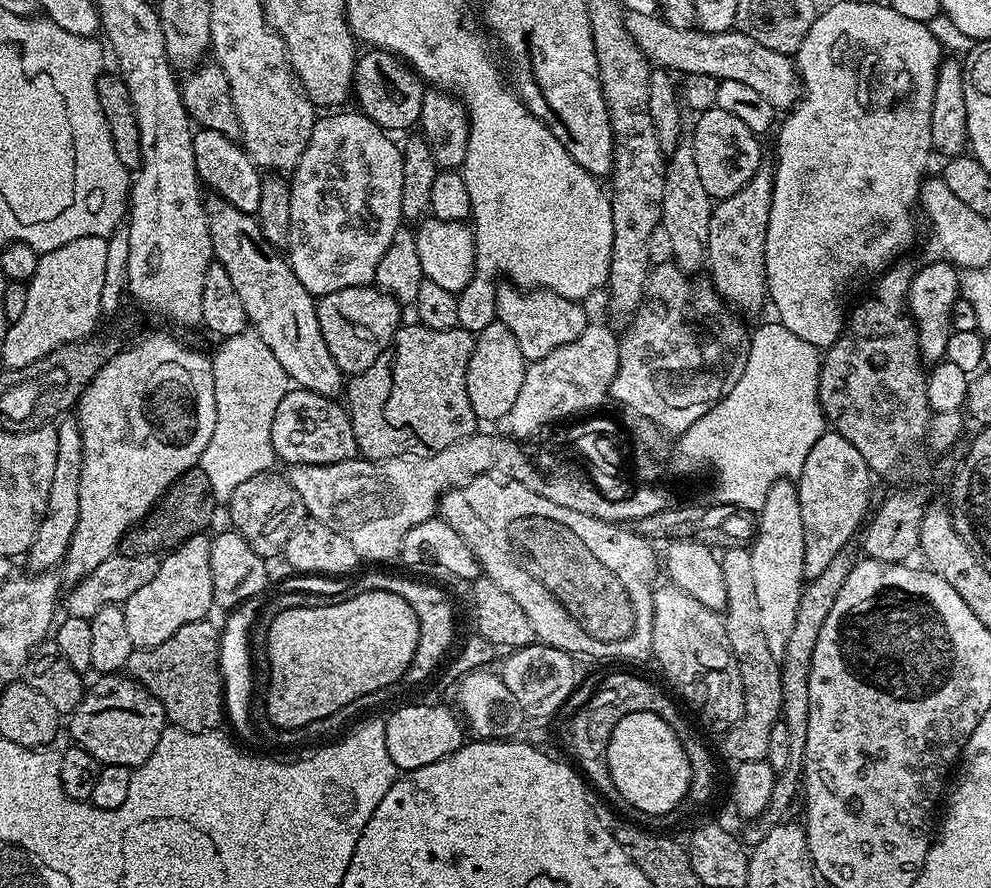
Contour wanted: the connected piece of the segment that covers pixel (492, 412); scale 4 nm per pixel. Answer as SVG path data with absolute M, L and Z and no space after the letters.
M494 319L490 326L475 333L474 350L470 354L470 362L466 366L466 394L470 398L470 406L474 410L477 421L500 420L503 421L514 407L514 401L518 399L518 393L522 390L522 378L526 378L528 364L525 361L521 348L518 347L518 338L501 320Z

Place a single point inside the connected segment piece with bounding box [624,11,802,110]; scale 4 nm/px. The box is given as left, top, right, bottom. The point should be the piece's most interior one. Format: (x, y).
(733, 55)

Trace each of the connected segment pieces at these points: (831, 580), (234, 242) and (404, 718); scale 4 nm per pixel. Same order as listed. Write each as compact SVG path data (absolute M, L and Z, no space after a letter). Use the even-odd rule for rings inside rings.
M846 546L842 551L834 554L833 561L826 566L825 570L822 570L822 574L811 577L805 583L803 594L800 595L794 627L790 630L786 650L779 661L782 678L781 720L786 726L786 734L789 735L789 761L776 775L773 793L770 794L770 802L767 803L766 810L755 820L749 820L743 825L745 828L744 832L742 831L742 840L745 845L751 846L758 843L774 825L786 820L795 796L797 799L799 795L803 779L806 733L809 726L810 666L813 665L814 648L821 634L822 625L826 622L826 617L830 614L831 607L834 606L839 590L842 590L843 583L846 582L850 570L854 567L852 550L851 547Z
M212 194L207 197L206 207L208 209L208 225L210 226L210 242L212 243L212 254L215 263L221 264L226 270L226 274L230 274L230 282L234 282L234 290L238 290L238 298L242 298L242 310L246 310L248 315L248 323L251 331L258 334L258 338L262 338L262 342L266 342L266 346L270 346L274 358L278 358L278 363L282 365L282 370L286 370L289 381L293 385L310 390L314 394L322 394L333 398L340 398L346 392L346 376L341 372L340 368L334 362L334 358L330 354L330 350L326 346L326 342L322 338L322 330L318 326L318 314L316 313L316 300L306 290L306 286L302 286L302 282L298 282L298 278L294 274L294 270L288 265L287 259L278 251L278 249L270 242L266 242L266 238L260 229L260 221L256 219L251 212L243 212L234 206L230 206L225 200L219 196Z
M404 704L386 716L386 750L390 750L396 769L407 774L422 766L430 766L430 762L446 758L465 743L465 725L456 721L457 713L449 708L443 708L440 704Z

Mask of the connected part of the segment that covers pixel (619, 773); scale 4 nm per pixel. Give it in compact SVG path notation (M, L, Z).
M639 712L638 714L626 714L614 726L614 734L610 734L608 743L608 779L611 787L632 808L645 812L648 816L664 816L672 812L680 803L685 803L688 787L692 781L690 762L686 758L686 750L682 750L682 742L678 734L658 714Z

